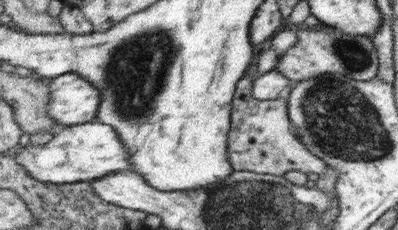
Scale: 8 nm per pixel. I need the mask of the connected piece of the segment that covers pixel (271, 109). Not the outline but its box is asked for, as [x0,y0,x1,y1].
[228,73,326,176]

